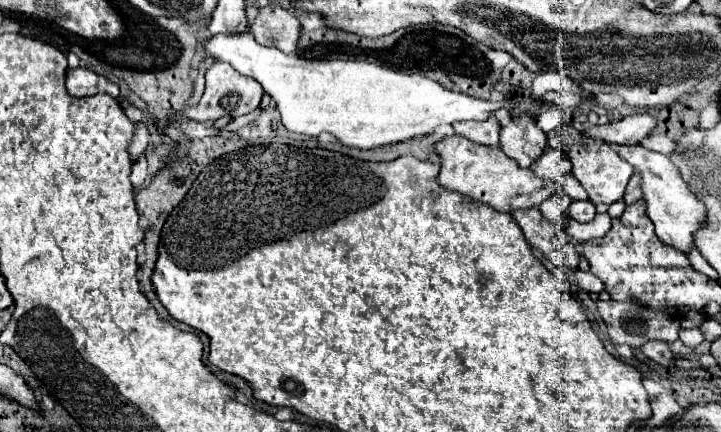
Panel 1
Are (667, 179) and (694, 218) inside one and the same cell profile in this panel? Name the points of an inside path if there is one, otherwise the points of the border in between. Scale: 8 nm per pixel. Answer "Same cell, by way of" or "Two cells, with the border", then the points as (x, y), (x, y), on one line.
Same cell, by way of (677, 200)

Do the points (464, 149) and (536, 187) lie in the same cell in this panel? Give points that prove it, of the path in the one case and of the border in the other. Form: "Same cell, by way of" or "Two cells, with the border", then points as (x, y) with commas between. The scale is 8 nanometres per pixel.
Same cell, by way of (461, 151)

